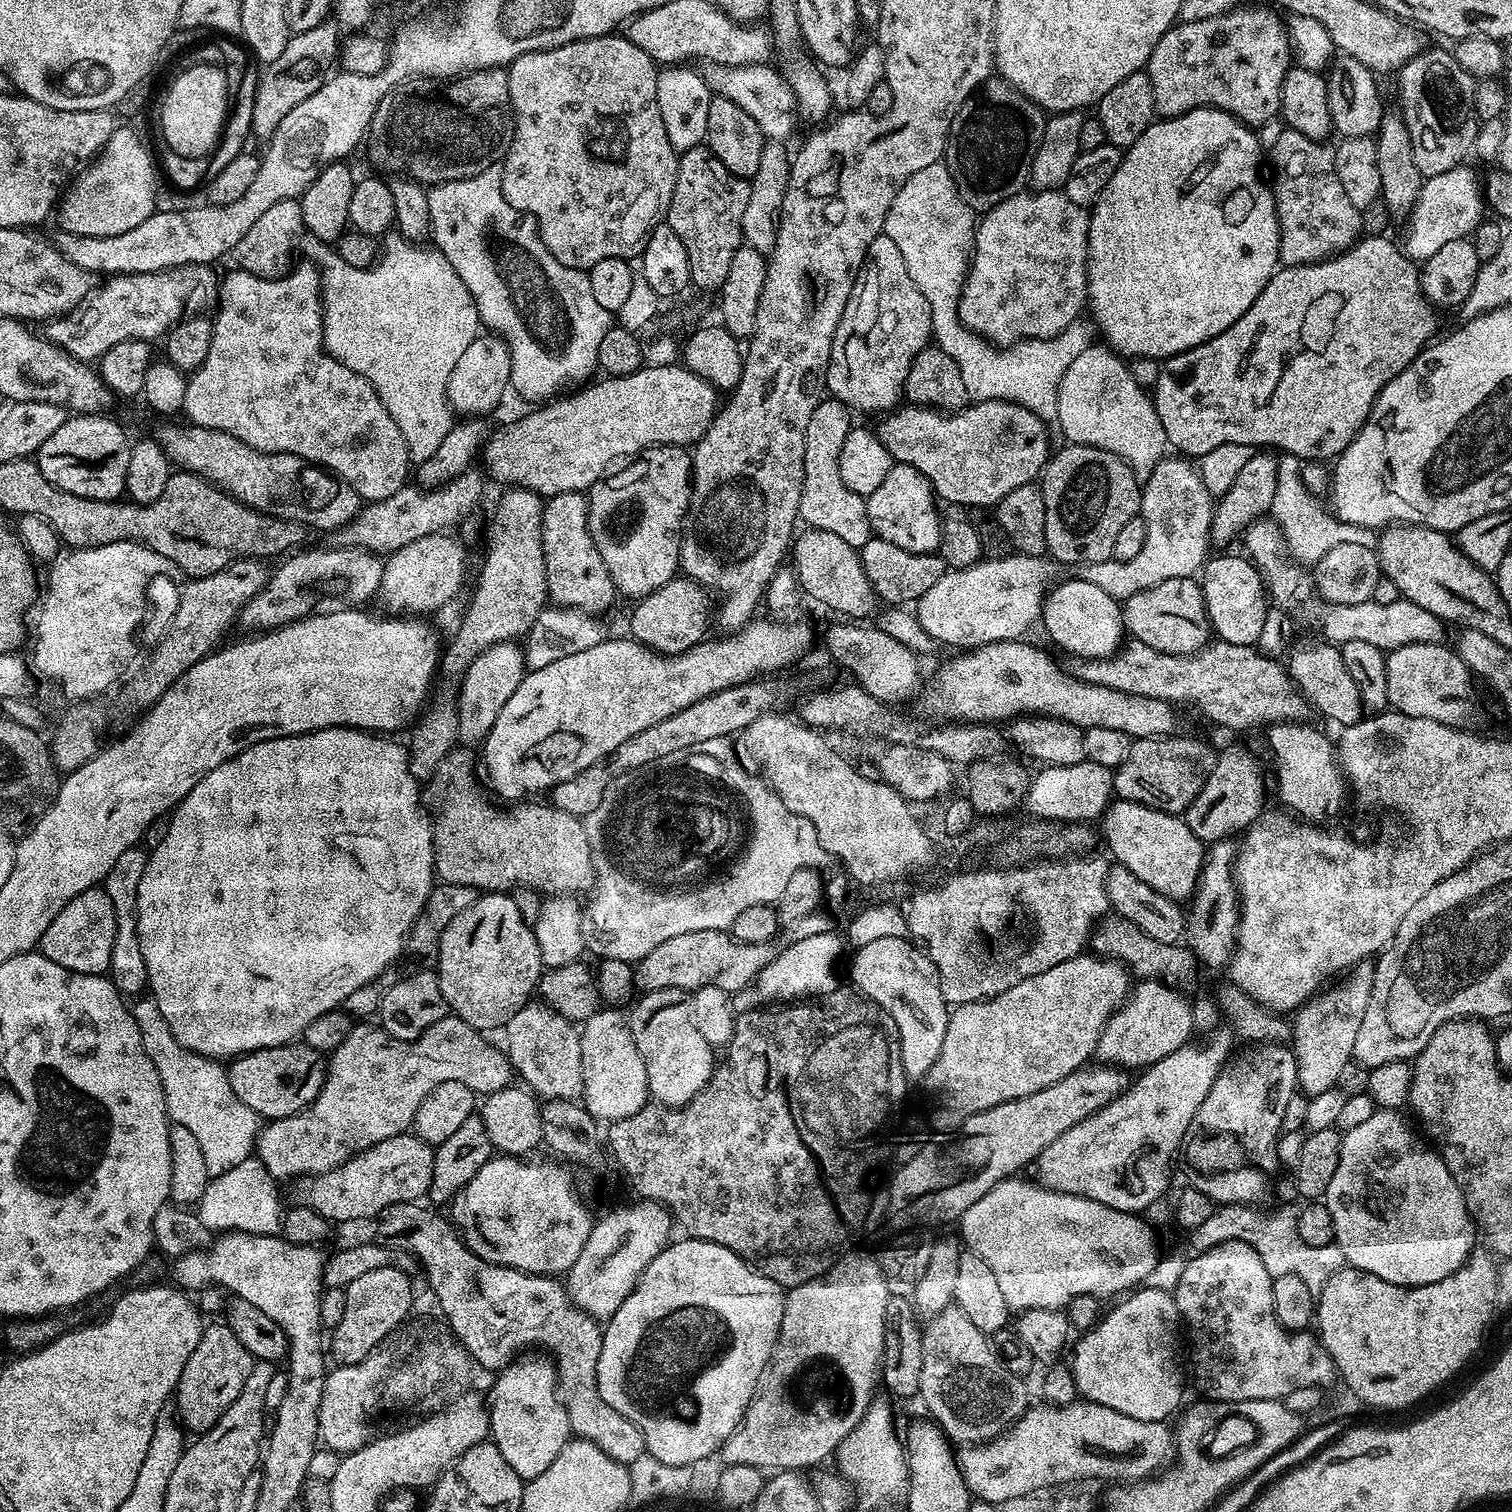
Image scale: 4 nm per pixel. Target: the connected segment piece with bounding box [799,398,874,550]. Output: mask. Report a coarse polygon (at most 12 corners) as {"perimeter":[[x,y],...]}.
{"perimeter":[[821,399],[806,425],[799,519],[859,550],[865,497],[842,482],[848,405]]}

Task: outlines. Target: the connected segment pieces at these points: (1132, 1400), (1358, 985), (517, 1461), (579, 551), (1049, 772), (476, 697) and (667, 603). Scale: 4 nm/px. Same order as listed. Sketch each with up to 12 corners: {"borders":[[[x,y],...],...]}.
{"borders":[[[1141,1287],[1087,1329],[1077,1393],[1139,1421],[1182,1398],[1175,1295]],[[1373,961],[1295,1013],[1297,1087],[1335,1087],[1352,1060]],[[551,1359],[487,1393],[490,1440],[527,1482],[572,1436]],[[583,492],[547,497],[548,599],[603,614],[616,584],[588,529]],[[1086,759],[1031,777],[1023,807],[1041,820],[1093,822],[1113,769]],[[515,641],[483,651],[461,677],[457,743],[483,743],[526,675]],[[677,578],[632,612],[631,639],[664,656],[709,635],[704,585]]]}

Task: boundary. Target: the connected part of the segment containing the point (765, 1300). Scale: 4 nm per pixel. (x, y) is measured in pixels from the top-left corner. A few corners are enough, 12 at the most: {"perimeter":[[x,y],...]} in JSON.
{"perimeter":[[669,1243],[603,1325],[598,1394],[696,1466],[742,1422],[785,1289]]}

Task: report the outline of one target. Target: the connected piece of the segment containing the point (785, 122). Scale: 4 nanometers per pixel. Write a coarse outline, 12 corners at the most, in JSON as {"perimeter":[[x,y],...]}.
{"perimeter":[[705,63],[713,94],[742,106],[765,141],[796,128],[796,95],[771,63]]}

